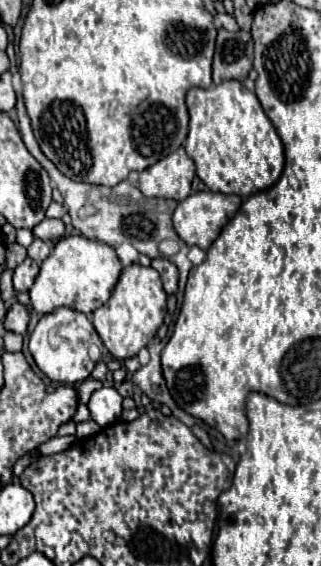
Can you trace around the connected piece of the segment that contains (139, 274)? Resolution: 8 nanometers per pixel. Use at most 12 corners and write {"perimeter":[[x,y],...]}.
{"perimeter":[[123,268],[91,320],[117,360],[157,334],[167,310],[159,272]]}

